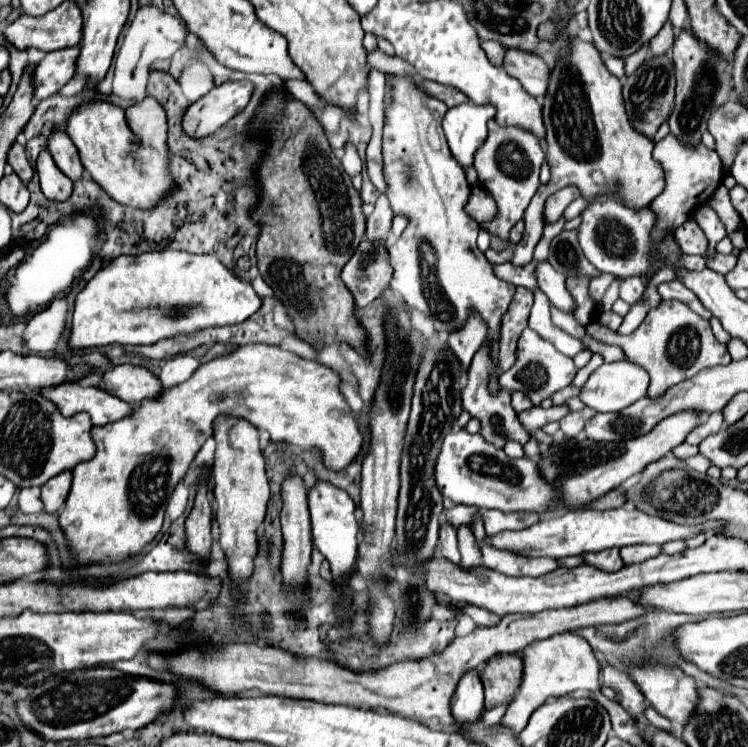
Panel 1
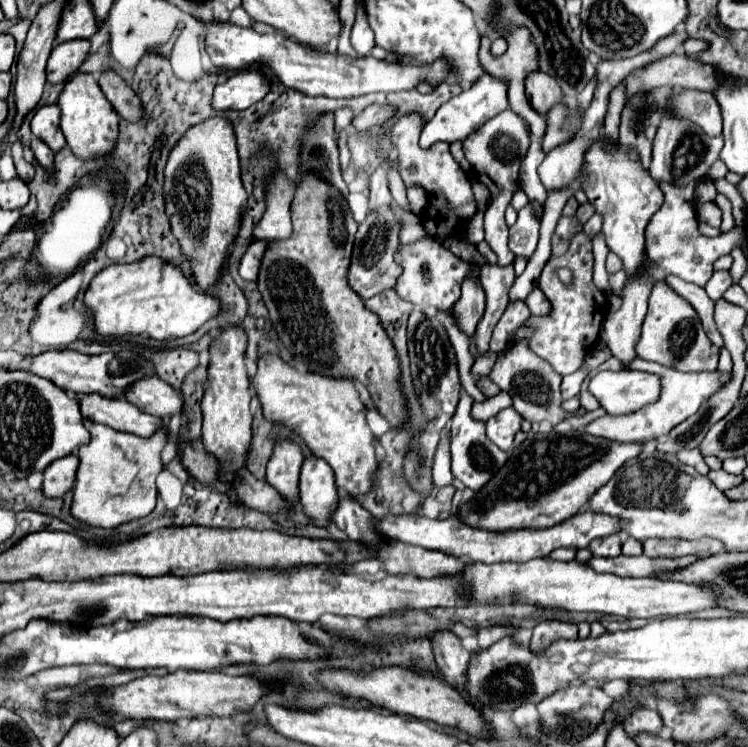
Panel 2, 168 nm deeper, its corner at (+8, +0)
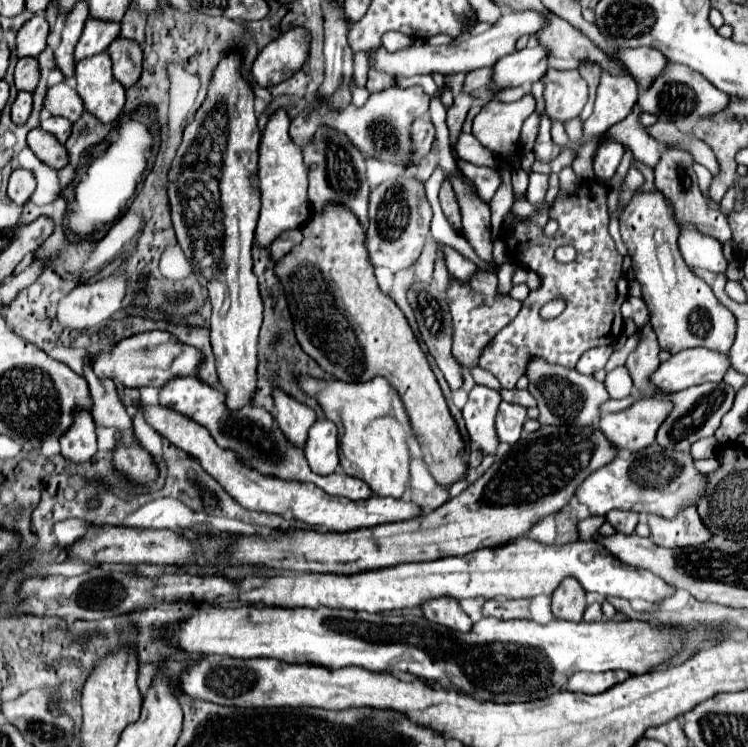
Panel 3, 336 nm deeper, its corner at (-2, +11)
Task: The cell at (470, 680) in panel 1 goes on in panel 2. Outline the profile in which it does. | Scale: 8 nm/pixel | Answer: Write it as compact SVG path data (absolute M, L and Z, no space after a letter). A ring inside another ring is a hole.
M436 632L432 638L436 664L442 672L442 676L454 686L454 688L466 688L466 670L470 662L470 652L464 650L460 640L452 632Z

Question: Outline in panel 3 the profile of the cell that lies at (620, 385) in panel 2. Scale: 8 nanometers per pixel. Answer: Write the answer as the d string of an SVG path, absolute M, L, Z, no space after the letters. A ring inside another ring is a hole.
M704 347L686 349L666 363L652 375L652 381L670 393L682 391L686 387L706 383L706 381L722 381L724 373L732 367L726 353L710 351Z

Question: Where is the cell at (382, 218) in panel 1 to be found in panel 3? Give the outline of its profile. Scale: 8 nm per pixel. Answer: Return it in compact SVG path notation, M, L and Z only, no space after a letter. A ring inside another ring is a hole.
M416 119L416 123L412 125L412 141L414 141L414 149L416 149L416 157L424 157L434 141L434 125L430 119Z

